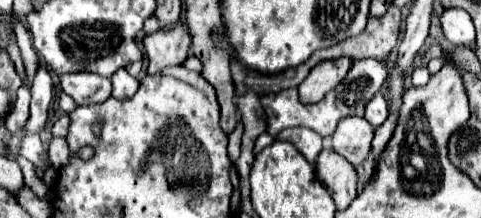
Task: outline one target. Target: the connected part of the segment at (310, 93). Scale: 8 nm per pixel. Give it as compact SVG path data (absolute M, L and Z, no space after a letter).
M338 58L338 60L326 60L316 64L306 80L298 86L298 96L302 104L314 104L320 102L338 82L346 76L346 70L350 68L350 58Z

